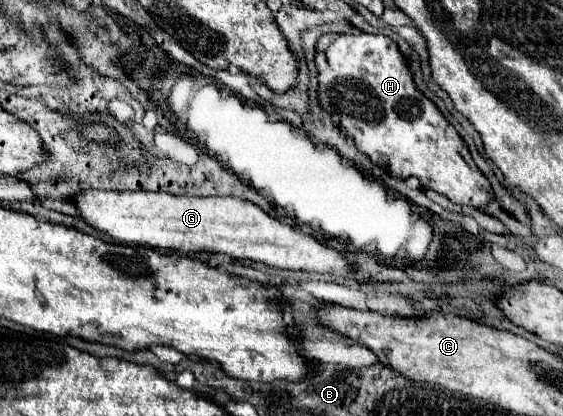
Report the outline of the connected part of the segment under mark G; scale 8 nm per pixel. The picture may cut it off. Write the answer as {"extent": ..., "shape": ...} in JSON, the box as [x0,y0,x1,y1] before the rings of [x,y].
{"extent":[75,191,349,275],"shape":[[[85,191],[75,197],[81,217],[95,229],[125,245],[149,245],[181,253],[225,253],[233,259],[251,259],[283,269],[349,275],[349,263],[335,249],[321,245],[311,235],[269,217],[255,203],[239,197],[187,197],[149,191]]]}

